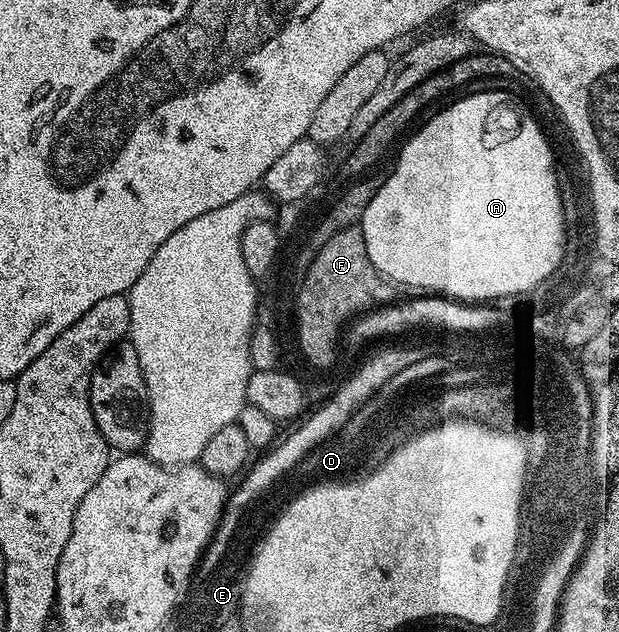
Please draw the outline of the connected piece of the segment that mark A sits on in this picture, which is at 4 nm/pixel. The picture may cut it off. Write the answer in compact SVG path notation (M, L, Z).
M476 91L450 104L445 111L438 112L408 144L404 143L398 151L400 159L395 160L392 183L385 185L384 191L375 192L370 205L366 205L364 210L362 226L366 249L377 269L396 283L414 285L421 292L439 293L456 301L502 301L498 299L507 300L520 289L520 285L528 285L528 279L542 279L547 283L544 271L556 274L552 269L554 241L548 241L550 227L556 227L556 219L552 217L552 167L547 165L546 148L538 139L537 121L537 116L532 116L508 91Z

